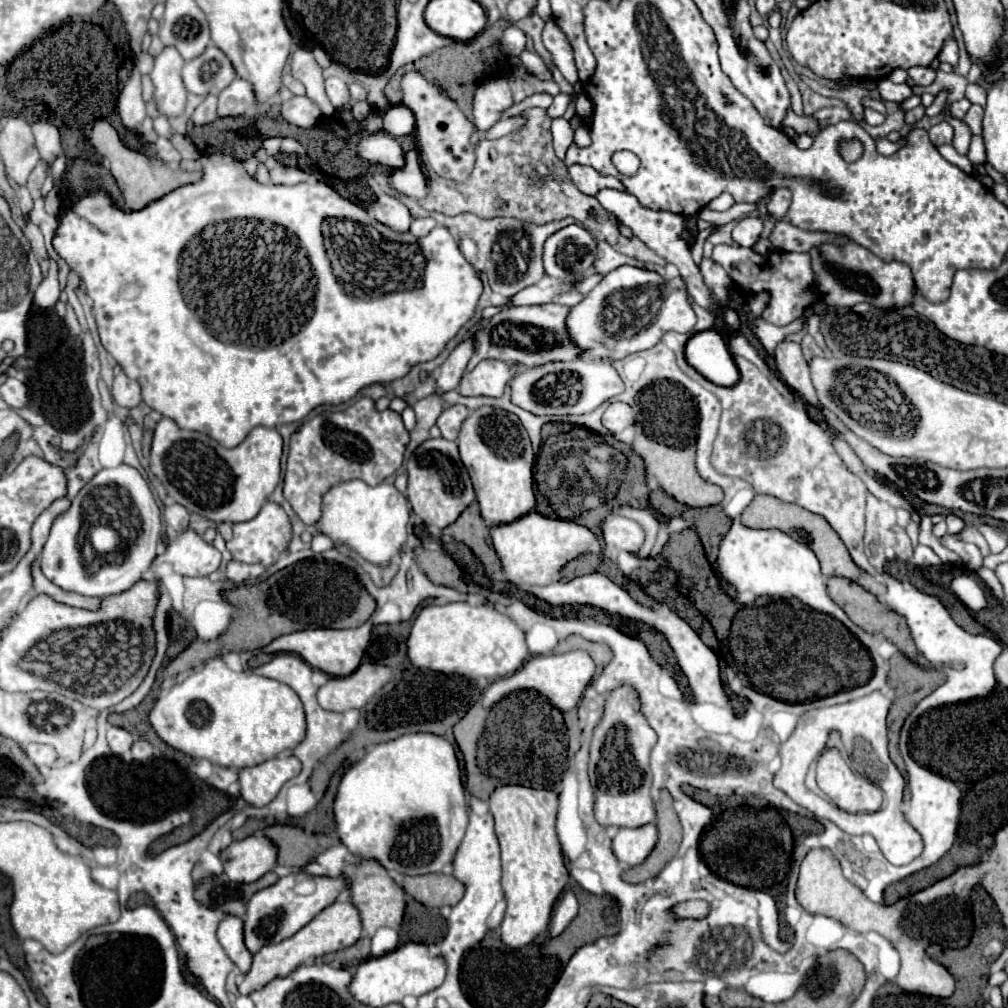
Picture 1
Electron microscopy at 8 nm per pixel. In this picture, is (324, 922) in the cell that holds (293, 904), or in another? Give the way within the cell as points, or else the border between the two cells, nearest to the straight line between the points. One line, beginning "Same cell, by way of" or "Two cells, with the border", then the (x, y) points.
Two cells, with the border (279, 942), (296, 934), (298, 930), (304, 928), (326, 906), (330, 906), (330, 904), (339, 899)

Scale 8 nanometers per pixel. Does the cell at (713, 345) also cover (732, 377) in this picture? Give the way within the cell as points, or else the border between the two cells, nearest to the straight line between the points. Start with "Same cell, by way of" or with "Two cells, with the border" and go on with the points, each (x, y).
Same cell, by way of (719, 361)

